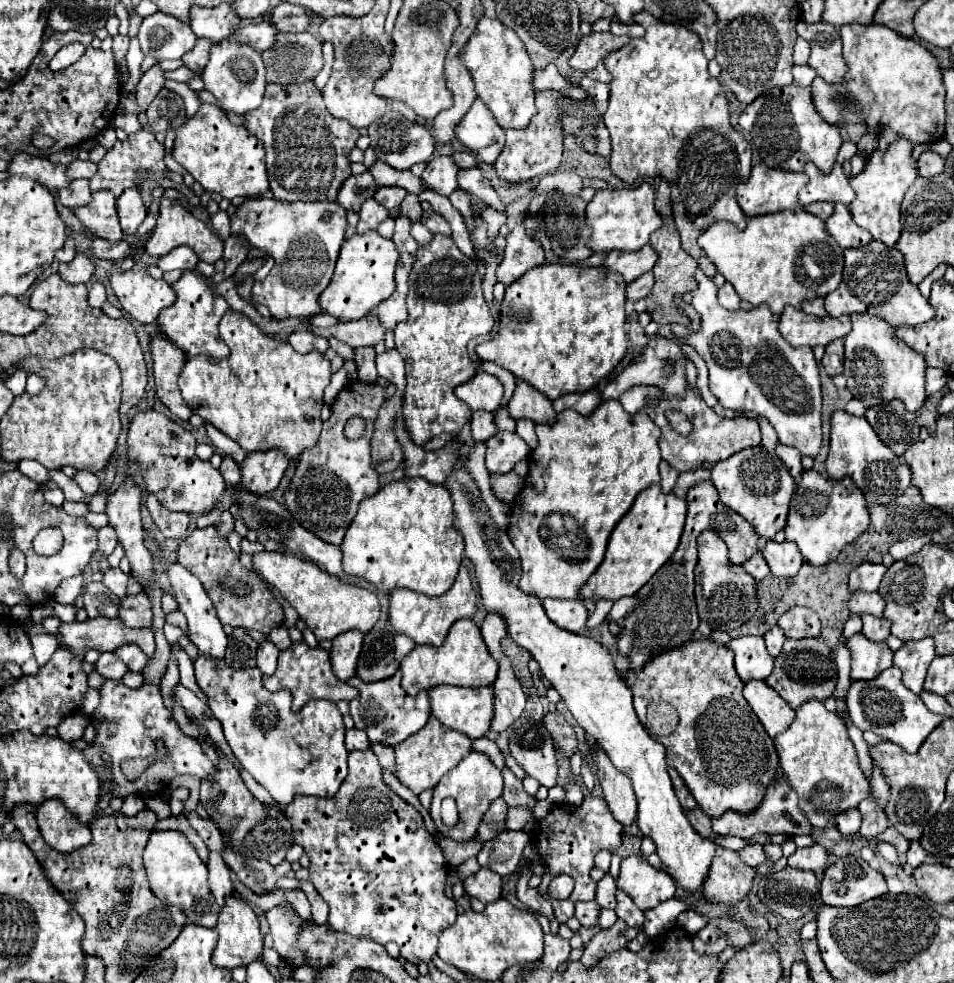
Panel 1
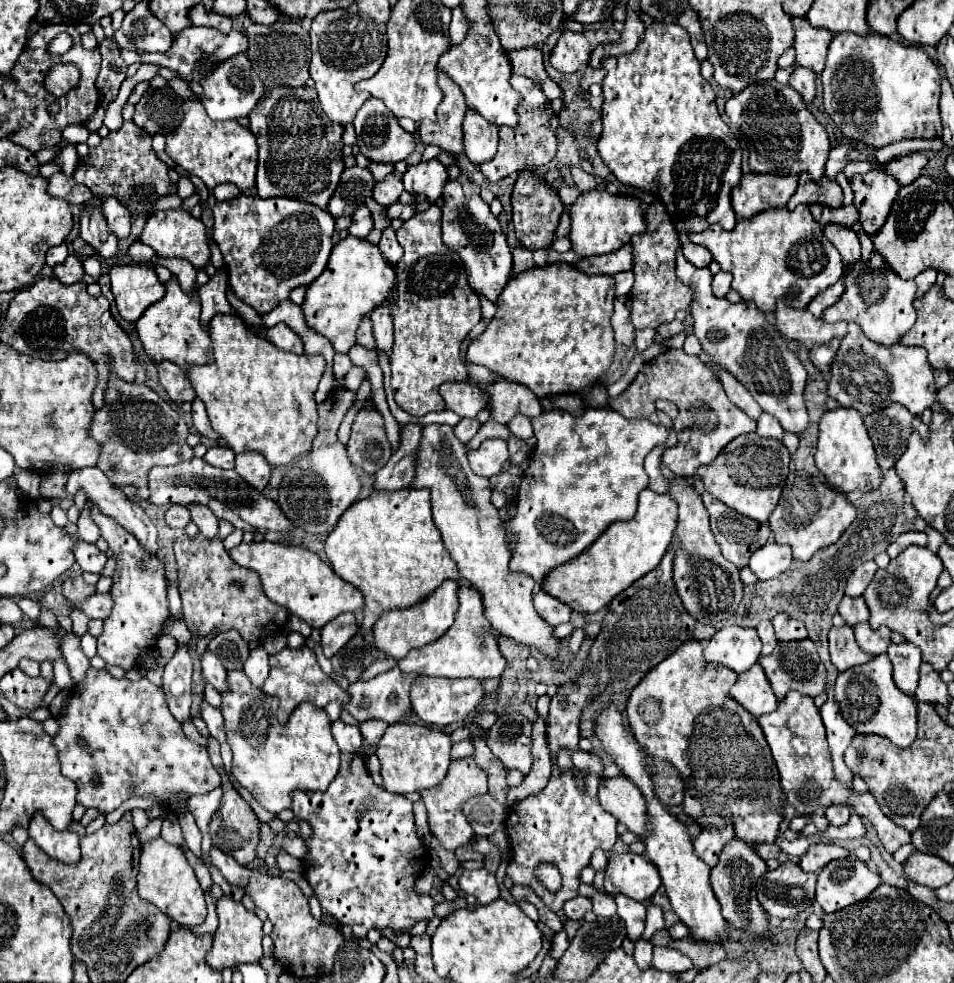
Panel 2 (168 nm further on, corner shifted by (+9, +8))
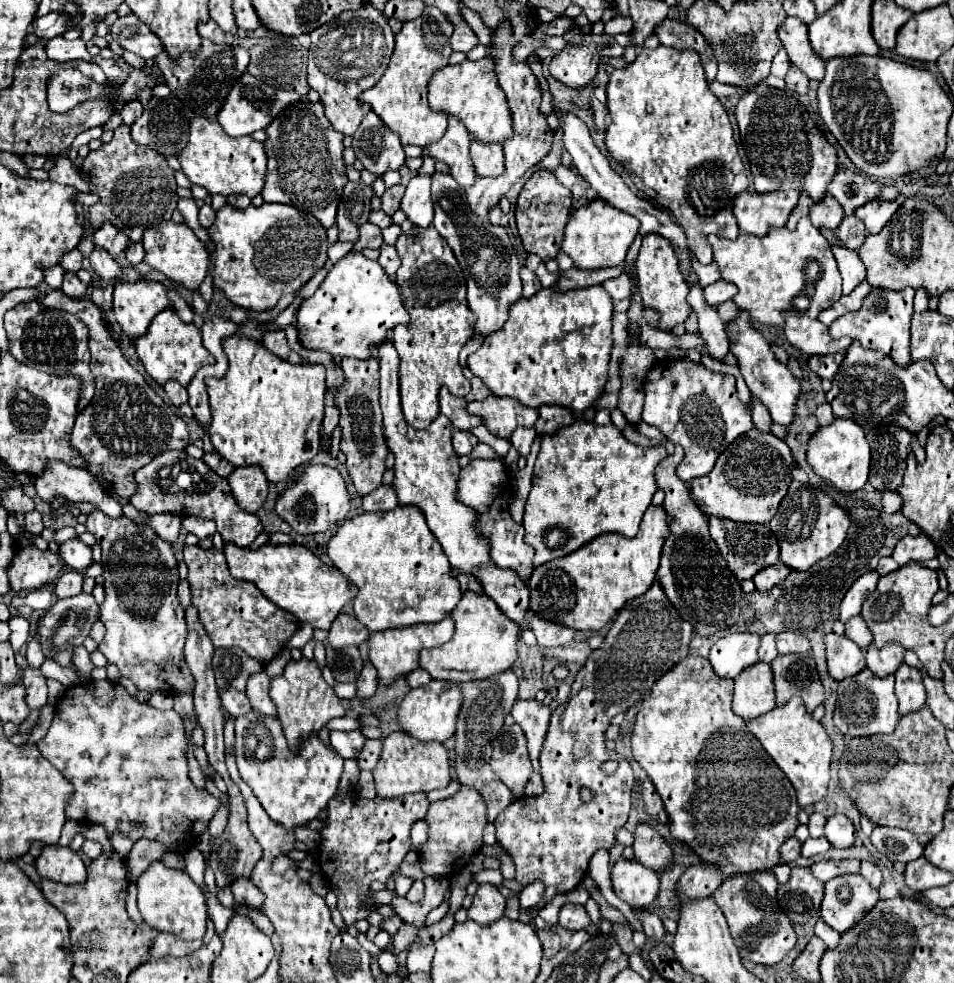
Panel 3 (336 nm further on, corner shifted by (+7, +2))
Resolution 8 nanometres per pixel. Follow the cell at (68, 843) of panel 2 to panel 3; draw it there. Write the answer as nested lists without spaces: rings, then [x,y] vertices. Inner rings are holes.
[[[45,847],[37,859],[37,871],[41,877],[63,885],[83,885],[87,881],[83,859],[69,847]]]

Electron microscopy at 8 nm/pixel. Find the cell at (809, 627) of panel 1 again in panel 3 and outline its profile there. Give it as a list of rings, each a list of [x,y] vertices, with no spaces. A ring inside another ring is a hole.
[[[779,633],[777,635],[777,651],[781,655],[809,653],[811,651],[811,643],[809,643],[807,637],[797,635],[797,633]]]

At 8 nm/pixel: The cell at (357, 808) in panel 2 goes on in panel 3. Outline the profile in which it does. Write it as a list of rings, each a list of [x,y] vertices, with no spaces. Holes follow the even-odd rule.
[[[349,793],[345,797],[333,797],[327,807],[327,829],[321,833],[321,857],[319,865],[323,877],[337,885],[337,909],[341,911],[345,925],[355,925],[359,919],[367,919],[369,911],[375,909],[373,897],[369,893],[369,883],[373,879],[389,879],[389,875],[399,867],[403,857],[411,847],[409,829],[417,819],[425,819],[429,809],[429,799],[425,793],[415,793],[401,797],[401,801],[381,801],[379,797],[367,801]],[[369,899],[371,907],[361,909],[361,901]]]

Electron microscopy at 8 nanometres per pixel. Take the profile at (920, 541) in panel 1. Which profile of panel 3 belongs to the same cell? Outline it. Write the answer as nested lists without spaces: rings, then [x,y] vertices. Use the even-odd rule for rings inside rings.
[[[905,535],[895,545],[895,551],[893,551],[893,559],[899,565],[907,565],[909,561],[923,563],[923,561],[929,561],[929,559],[935,559],[935,557],[937,557],[937,547],[925,535],[917,535],[917,537]]]

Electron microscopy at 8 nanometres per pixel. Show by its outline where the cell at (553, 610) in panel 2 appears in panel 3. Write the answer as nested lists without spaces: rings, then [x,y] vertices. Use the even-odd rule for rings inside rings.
[[[531,615],[529,627],[537,637],[537,645],[541,645],[541,647],[567,645],[573,641],[573,635],[575,635],[573,629],[565,629],[563,625],[553,625],[549,621],[541,621],[541,617],[537,617],[537,615]]]

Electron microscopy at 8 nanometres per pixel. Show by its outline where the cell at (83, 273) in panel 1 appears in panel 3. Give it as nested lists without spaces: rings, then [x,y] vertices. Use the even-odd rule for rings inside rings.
[[[65,273],[65,281],[63,281],[61,291],[71,299],[83,299],[85,291],[87,291],[87,285],[83,281],[79,281],[75,273]]]

